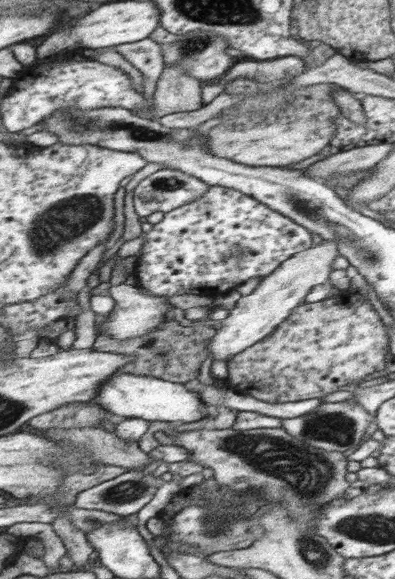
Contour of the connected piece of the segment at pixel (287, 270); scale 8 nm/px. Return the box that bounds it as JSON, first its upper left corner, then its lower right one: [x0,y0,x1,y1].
[208,239,336,361]

